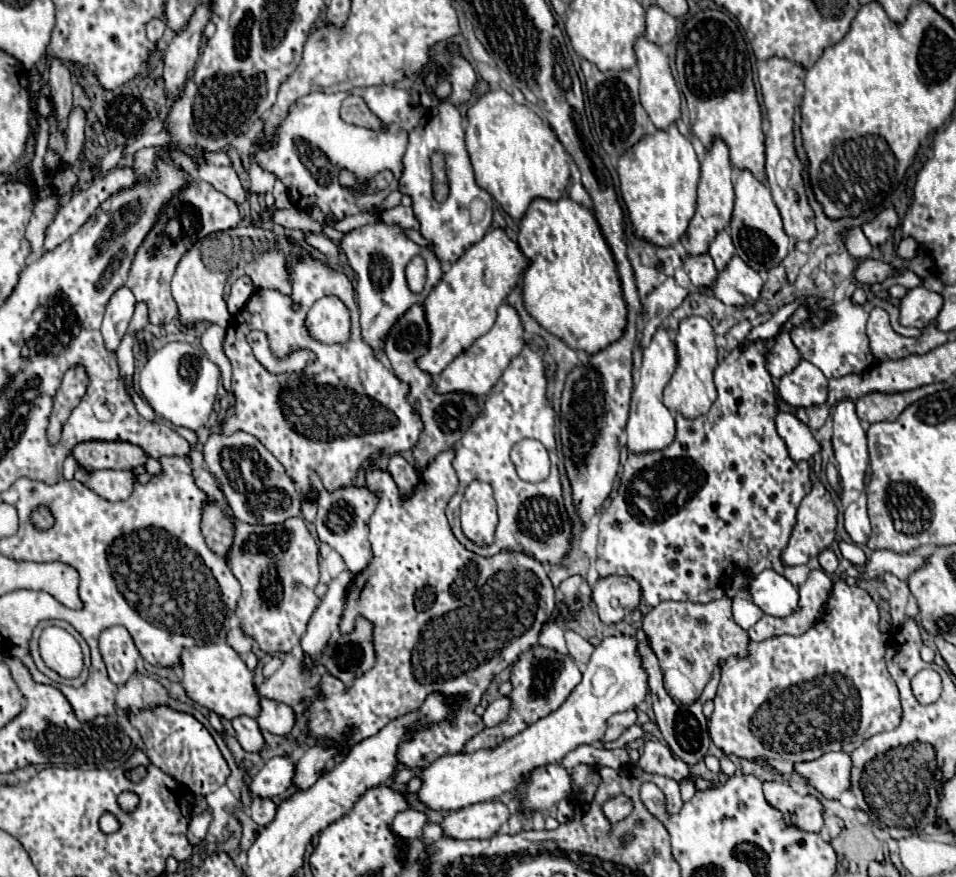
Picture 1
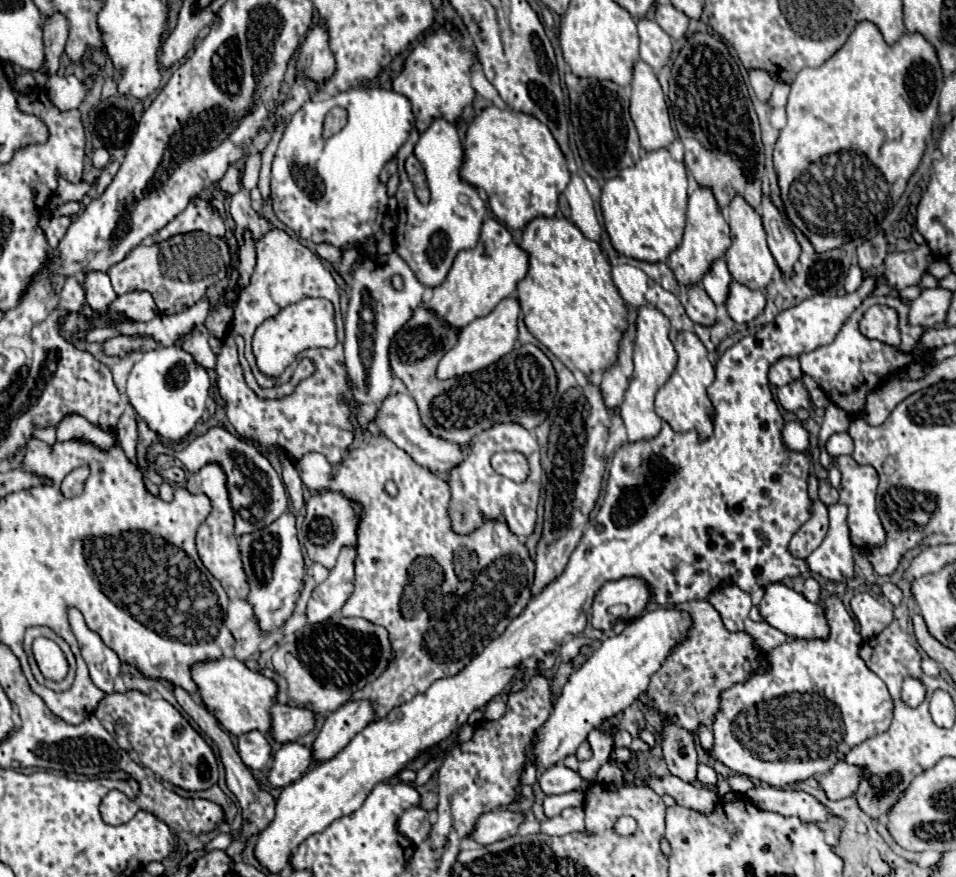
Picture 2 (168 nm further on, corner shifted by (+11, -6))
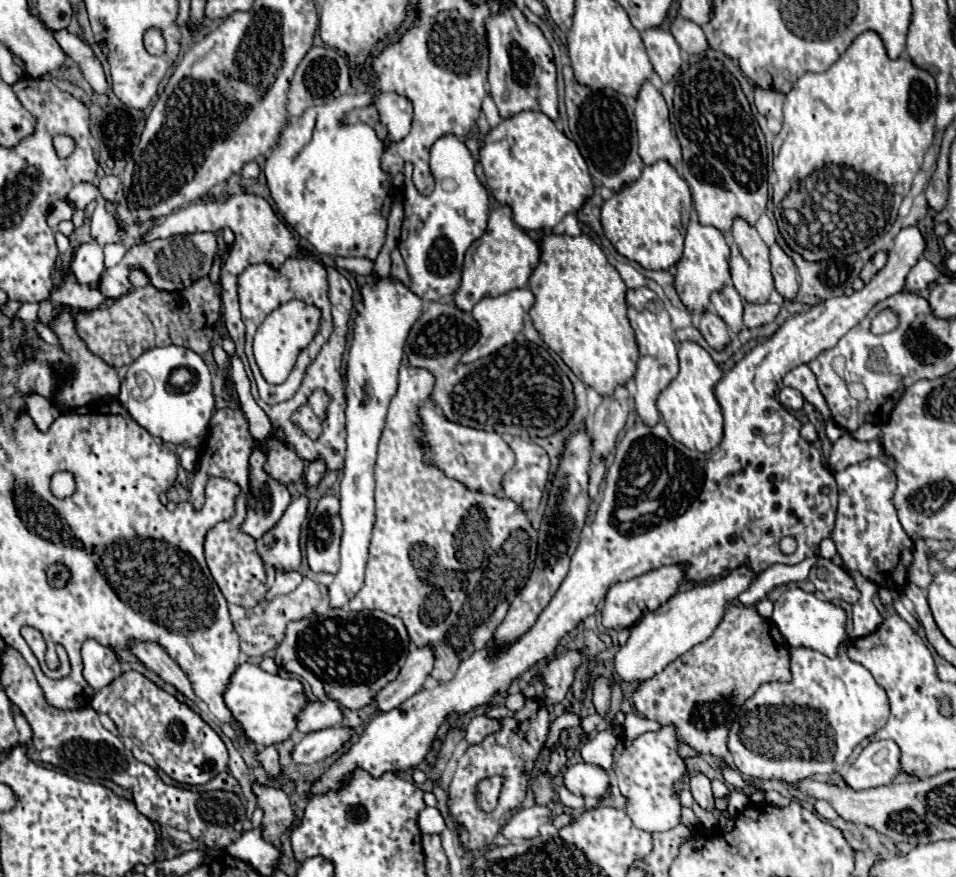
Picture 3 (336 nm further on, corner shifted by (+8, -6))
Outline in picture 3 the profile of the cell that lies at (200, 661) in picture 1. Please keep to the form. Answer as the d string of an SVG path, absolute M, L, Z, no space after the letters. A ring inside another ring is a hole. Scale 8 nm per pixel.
M243 662L235 668L223 692L223 700L231 710L233 718L241 724L245 736L251 738L257 746L277 744L291 738L295 734L295 714L307 702L299 680L269 674L251 662Z

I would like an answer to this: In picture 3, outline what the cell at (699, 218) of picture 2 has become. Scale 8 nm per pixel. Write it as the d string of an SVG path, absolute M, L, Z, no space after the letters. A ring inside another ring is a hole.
M689 222L685 236L685 250L677 262L675 290L683 304L693 312L703 312L709 306L711 292L723 288L731 280L729 276L729 244L725 234L715 226L703 226L701 222Z

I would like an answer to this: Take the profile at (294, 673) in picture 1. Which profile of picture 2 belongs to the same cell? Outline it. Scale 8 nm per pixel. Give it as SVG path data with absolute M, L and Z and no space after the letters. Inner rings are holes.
M340 612L326 622L306 624L302 634L294 634L294 644L302 646L304 662L298 654L286 654L286 674L276 676L270 666L270 652L260 658L262 674L278 684L278 702L298 708L310 708L316 714L328 714L344 706L352 692L364 688L378 678L392 658L388 630L380 628L364 618L344 618Z

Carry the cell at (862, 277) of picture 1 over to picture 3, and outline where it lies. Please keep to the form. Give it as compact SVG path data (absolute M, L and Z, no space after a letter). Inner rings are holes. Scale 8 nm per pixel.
M919 258L917 264L909 270L907 278L905 278L905 290L909 292L919 292L923 288L927 288L929 284L933 284L939 278L939 270L935 268L935 264L931 264L927 258Z

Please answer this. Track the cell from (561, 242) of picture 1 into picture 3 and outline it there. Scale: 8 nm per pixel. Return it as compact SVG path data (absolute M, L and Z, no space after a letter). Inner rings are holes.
M547 232L541 242L541 260L529 278L535 304L529 310L535 330L561 356L571 372L601 396L625 384L637 366L637 342L627 318L625 284L603 250L587 236Z

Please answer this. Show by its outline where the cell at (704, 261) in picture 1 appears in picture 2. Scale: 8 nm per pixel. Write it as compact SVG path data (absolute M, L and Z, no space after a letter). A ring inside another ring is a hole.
M700 286L688 288L686 314L696 324L704 324L704 326L716 324L716 304L710 300L710 296Z

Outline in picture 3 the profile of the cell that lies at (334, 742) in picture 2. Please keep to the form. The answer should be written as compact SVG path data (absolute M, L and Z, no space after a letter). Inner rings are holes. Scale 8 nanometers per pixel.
M411 648L399 676L389 682L383 690L379 690L373 698L373 708L379 712L387 712L403 704L417 690L423 688L427 676L433 668L433 652L431 648Z

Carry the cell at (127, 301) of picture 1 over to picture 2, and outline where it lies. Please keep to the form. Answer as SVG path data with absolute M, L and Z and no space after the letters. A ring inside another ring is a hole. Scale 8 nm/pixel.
M92 270L84 274L84 294L86 294L86 302L98 314L108 314L108 304L116 298L112 284L108 280L108 274L92 272Z

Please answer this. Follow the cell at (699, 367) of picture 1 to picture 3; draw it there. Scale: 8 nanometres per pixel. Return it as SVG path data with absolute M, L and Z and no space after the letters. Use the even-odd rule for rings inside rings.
M681 342L679 346L679 374L659 394L657 410L669 428L671 436L697 452L711 452L723 438L723 414L713 394L713 386L721 380L721 370L713 358L695 342Z

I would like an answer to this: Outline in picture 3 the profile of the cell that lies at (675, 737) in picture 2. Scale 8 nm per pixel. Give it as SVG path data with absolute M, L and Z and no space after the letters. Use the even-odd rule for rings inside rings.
M689 772L689 786L695 802L701 808L713 808L713 792L711 792L711 780L701 772Z

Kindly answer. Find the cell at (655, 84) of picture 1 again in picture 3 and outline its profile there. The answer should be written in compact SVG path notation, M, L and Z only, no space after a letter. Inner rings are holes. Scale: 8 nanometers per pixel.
M645 80L639 90L635 118L639 134L639 156L643 162L655 164L655 160L667 160L675 166L681 160L681 146L671 132L665 98L649 80Z

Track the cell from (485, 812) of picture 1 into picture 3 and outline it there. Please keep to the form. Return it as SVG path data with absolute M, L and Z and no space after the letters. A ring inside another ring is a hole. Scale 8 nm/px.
M531 806L531 808L521 808L515 812L505 826L501 826L501 834L507 840L515 838L535 838L539 834L539 826L551 820L551 812L547 806Z

